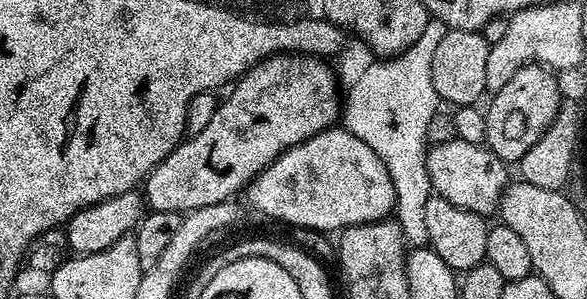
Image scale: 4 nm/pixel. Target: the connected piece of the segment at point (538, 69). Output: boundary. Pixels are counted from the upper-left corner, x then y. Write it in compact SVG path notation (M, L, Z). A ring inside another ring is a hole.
M529 63L521 67L503 85L503 89L492 92L493 99L485 111L487 121L487 133L485 143L490 151L493 151L499 158L506 161L519 161L549 126L553 124L553 118L561 107L563 92L557 84L558 76L550 68L543 67L539 63Z

